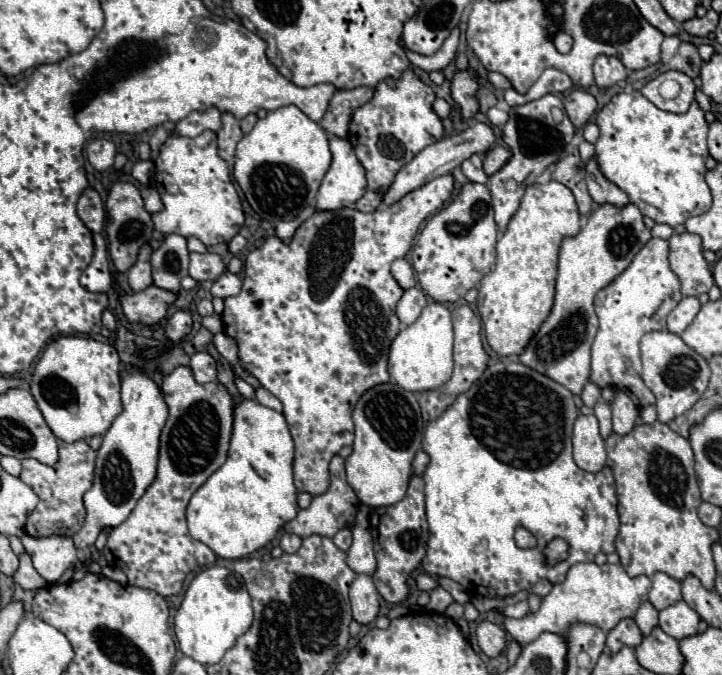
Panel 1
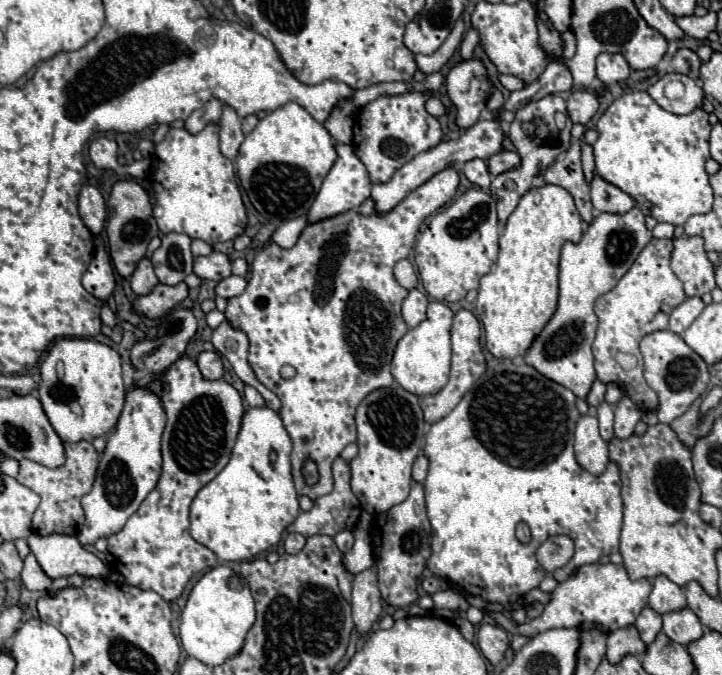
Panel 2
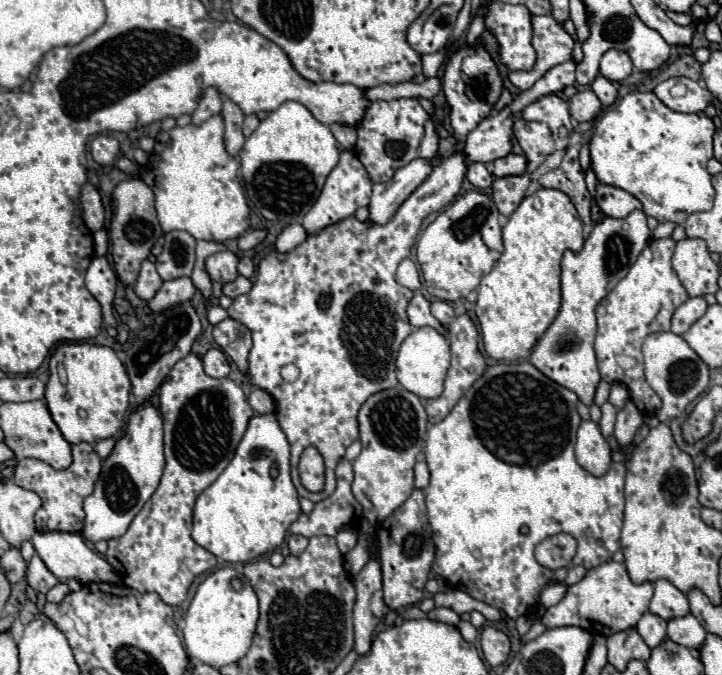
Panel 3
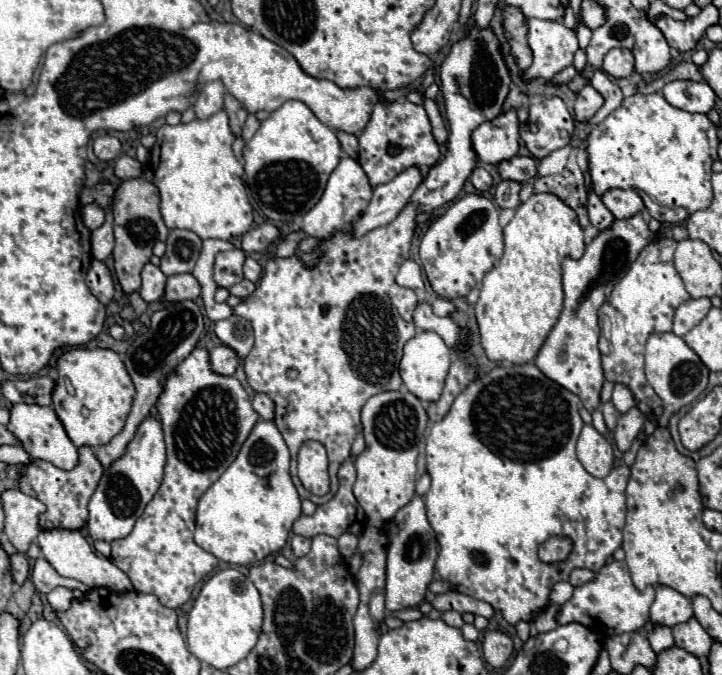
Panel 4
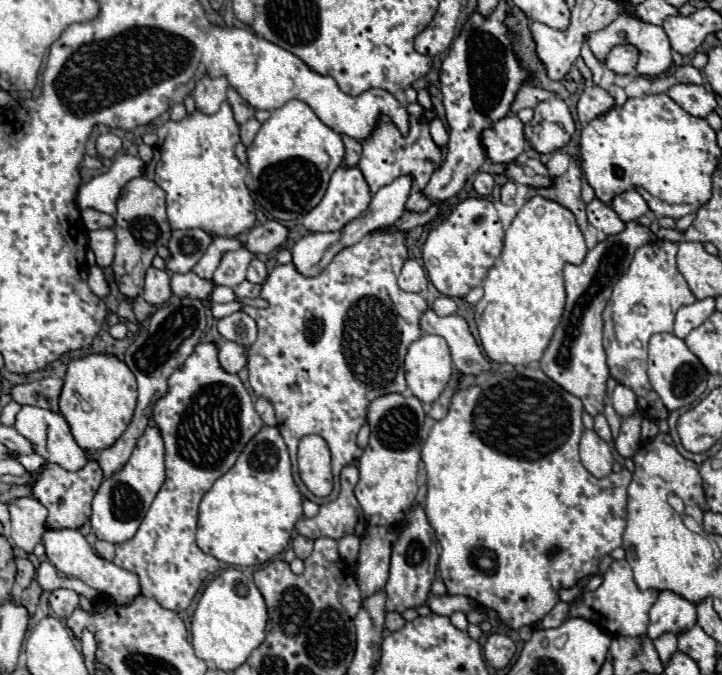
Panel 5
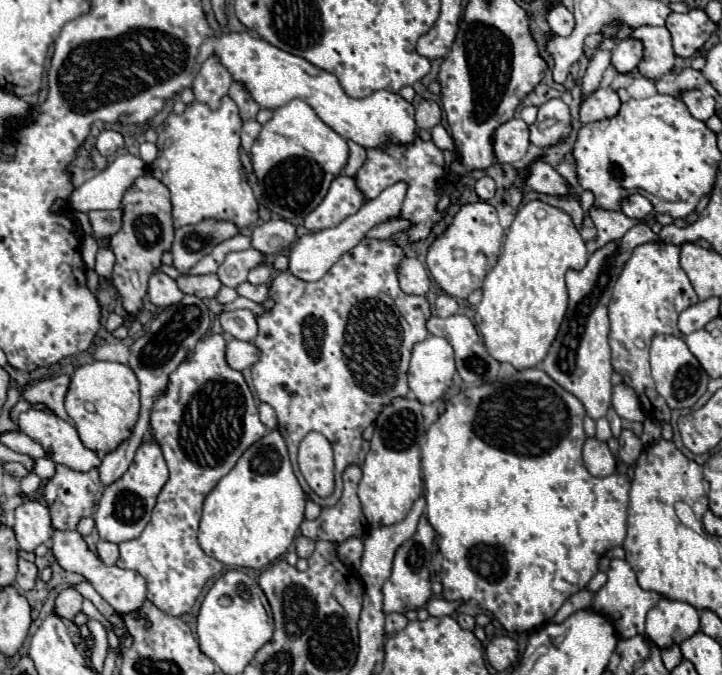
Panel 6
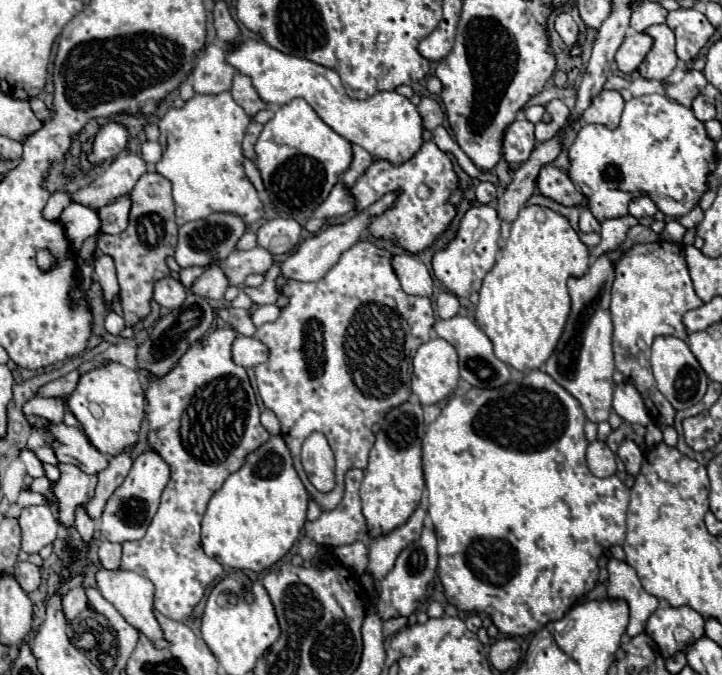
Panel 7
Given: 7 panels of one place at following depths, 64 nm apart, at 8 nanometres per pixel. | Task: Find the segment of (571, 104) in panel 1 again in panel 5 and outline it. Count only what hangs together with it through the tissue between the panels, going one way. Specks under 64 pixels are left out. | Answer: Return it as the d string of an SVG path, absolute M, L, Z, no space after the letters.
M581 57L576 60L575 65L584 78L584 89L582 90L582 94L580 94L578 106L576 106L578 108L578 120L582 124L588 124L598 114L608 112L612 108L612 104L614 104L614 98L604 88L600 88L600 86L594 84L592 73Z

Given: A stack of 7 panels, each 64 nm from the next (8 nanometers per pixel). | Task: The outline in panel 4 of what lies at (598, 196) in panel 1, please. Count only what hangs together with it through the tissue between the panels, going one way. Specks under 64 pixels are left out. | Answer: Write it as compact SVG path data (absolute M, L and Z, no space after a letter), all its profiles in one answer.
M608 190L600 196L600 200L604 202L604 206L614 214L614 218L628 218L628 216L634 216L636 212L642 212L644 210L644 202L642 198L632 192L632 190Z

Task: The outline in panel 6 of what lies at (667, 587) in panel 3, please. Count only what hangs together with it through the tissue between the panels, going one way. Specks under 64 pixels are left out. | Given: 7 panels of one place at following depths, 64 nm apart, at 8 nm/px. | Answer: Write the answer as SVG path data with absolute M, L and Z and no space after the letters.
M660 598L660 602L648 612L646 636L658 646L670 646L672 642L680 644L688 636L700 630L700 614L688 602Z

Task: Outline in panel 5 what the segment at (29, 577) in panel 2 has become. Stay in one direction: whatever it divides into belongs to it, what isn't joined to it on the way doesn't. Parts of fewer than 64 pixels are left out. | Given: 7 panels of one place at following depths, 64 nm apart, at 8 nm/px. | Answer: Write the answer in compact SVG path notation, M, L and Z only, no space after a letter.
M42 560L40 566L36 568L36 582L42 586L44 592L52 592L56 588L70 588L70 590L86 596L88 600L98 600L98 592L94 588L88 588L82 580L58 576L56 568L48 560Z

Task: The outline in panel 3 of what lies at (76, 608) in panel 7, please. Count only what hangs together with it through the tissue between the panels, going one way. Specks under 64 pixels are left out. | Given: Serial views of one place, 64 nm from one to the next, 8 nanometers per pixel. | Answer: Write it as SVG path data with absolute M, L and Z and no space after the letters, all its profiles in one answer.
M58 582L58 584L56 584L56 586L46 594L46 598L48 598L48 602L56 602L56 604L58 604L58 602L68 594L68 592L70 592L68 586L66 586L64 582Z

